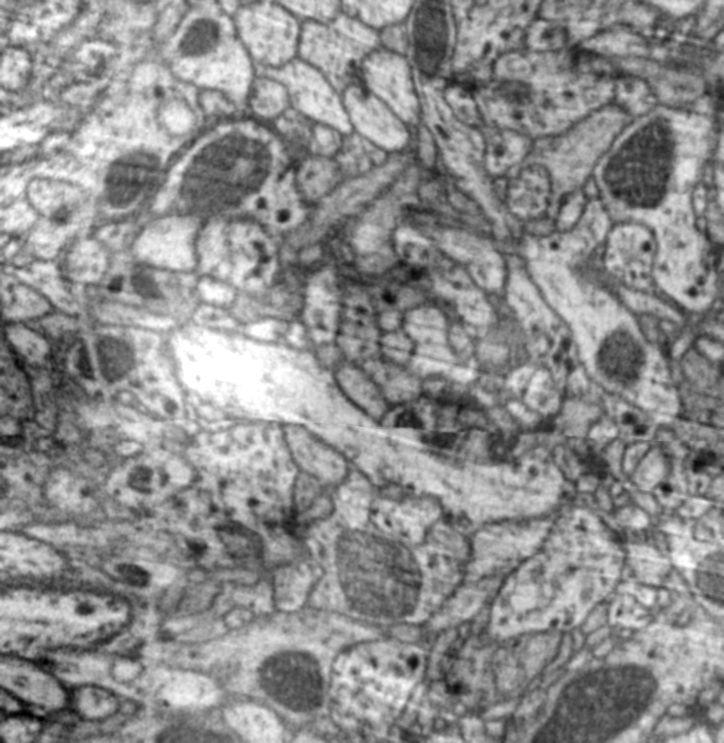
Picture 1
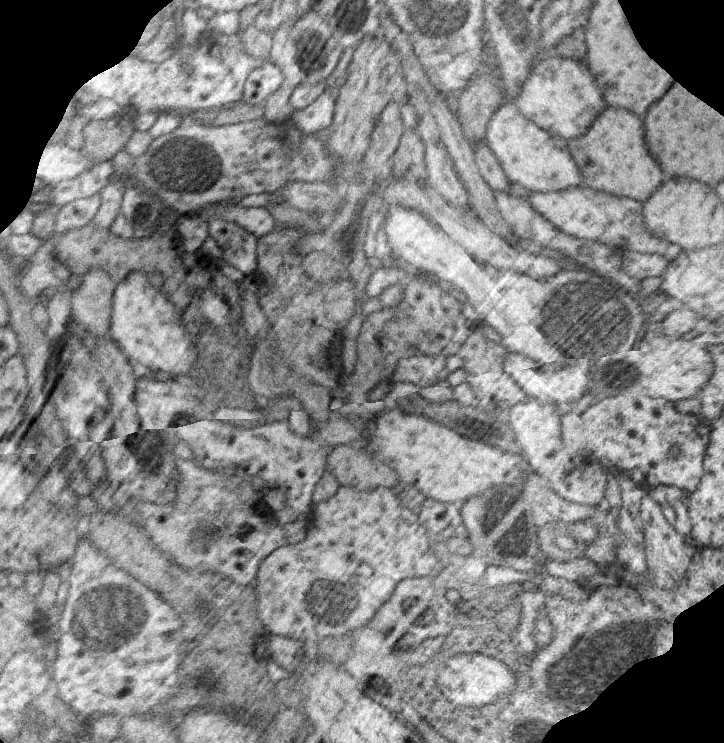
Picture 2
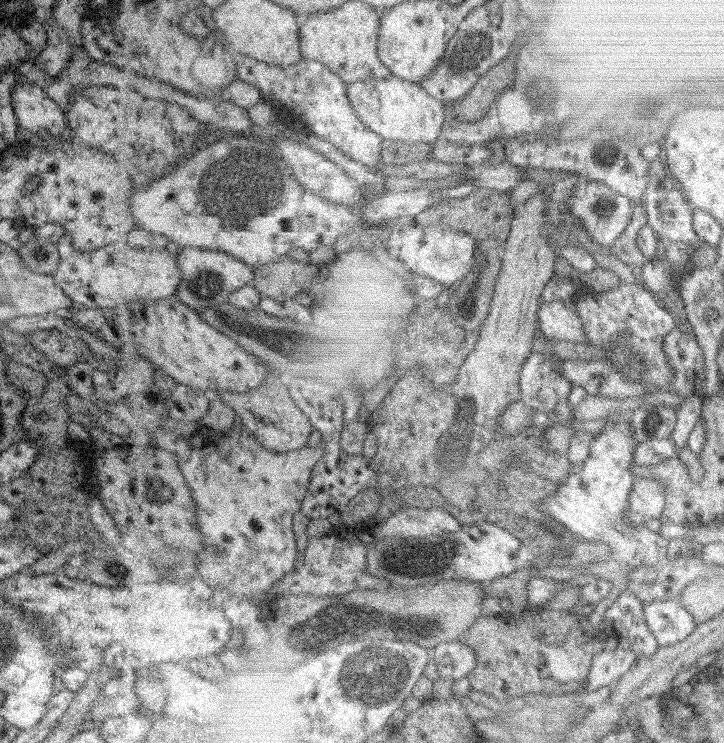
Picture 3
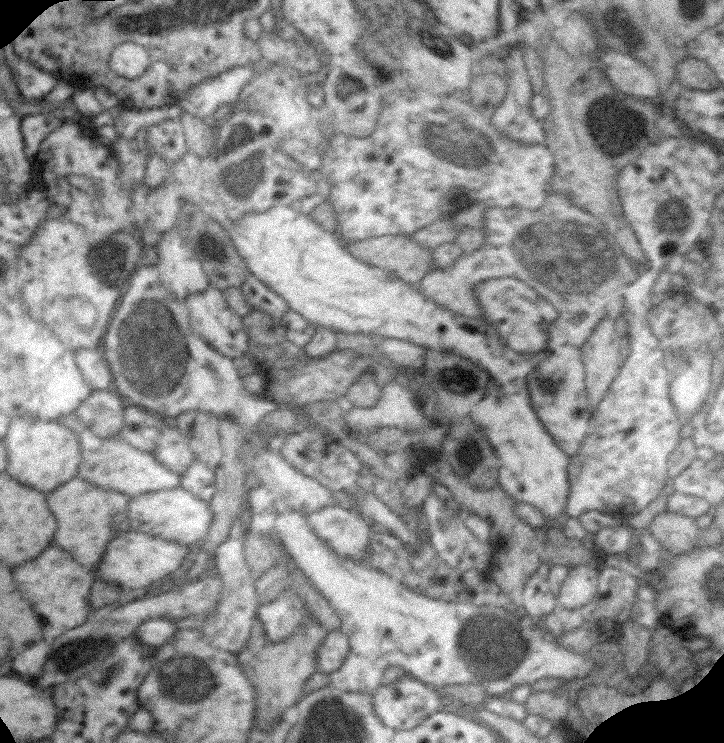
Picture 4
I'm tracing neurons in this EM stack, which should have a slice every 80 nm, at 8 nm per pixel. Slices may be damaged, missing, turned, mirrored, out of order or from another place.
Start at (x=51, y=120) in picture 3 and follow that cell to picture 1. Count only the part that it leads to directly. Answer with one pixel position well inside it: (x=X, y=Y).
(x=12, y=68)

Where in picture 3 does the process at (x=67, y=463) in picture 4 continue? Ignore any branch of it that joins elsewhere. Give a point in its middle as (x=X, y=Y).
(x=256, y=28)

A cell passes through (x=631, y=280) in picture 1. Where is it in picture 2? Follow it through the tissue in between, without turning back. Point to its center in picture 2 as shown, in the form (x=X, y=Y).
(x=264, y=79)

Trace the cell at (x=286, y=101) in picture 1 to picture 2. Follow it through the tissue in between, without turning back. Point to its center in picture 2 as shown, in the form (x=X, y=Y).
(x=639, y=266)

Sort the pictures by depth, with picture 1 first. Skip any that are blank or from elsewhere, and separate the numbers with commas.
1, 4, 2, 3

